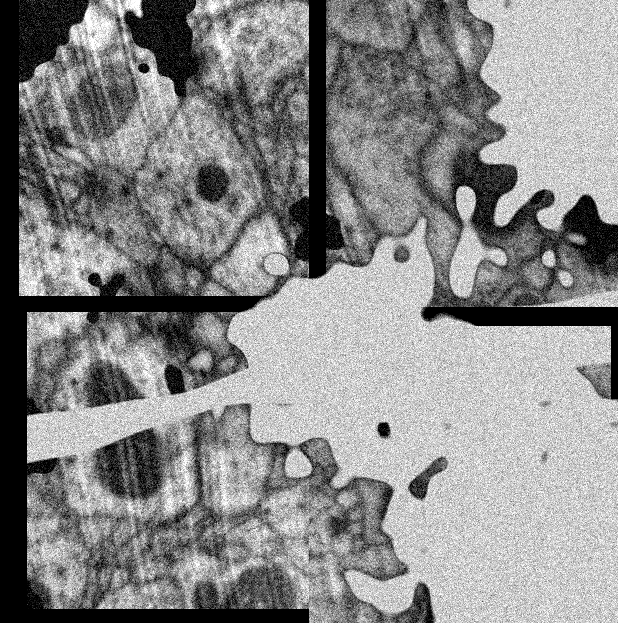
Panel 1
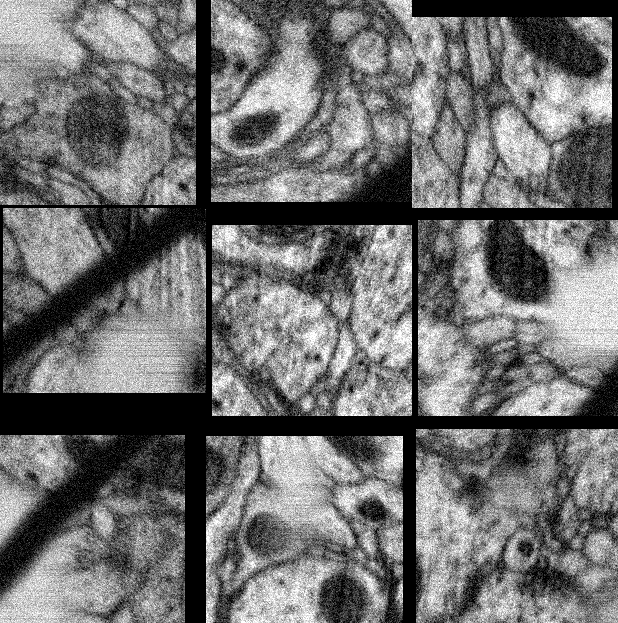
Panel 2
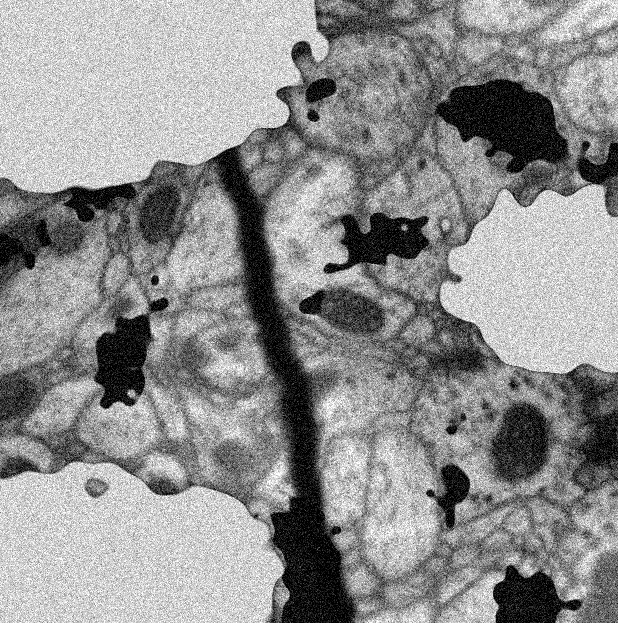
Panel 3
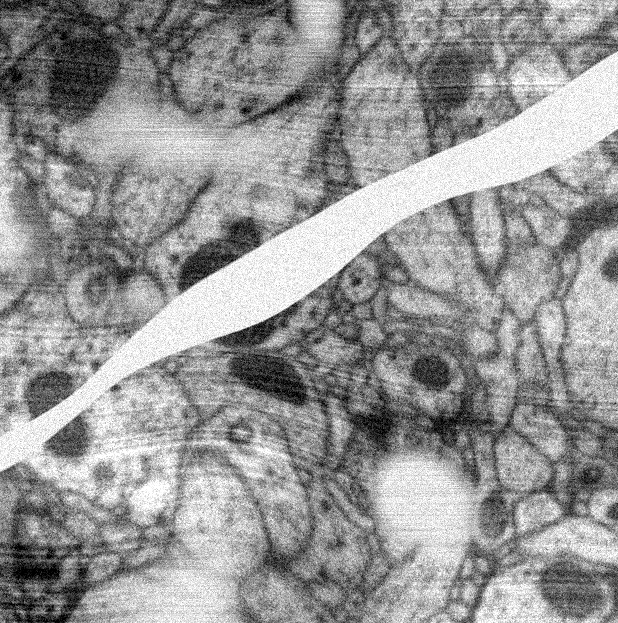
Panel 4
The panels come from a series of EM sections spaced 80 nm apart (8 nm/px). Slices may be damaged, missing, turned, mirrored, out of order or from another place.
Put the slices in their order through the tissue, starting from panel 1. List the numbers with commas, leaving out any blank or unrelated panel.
1, 2, 3, 4

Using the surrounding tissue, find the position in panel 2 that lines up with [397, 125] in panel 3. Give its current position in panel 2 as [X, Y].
[246, 355]

